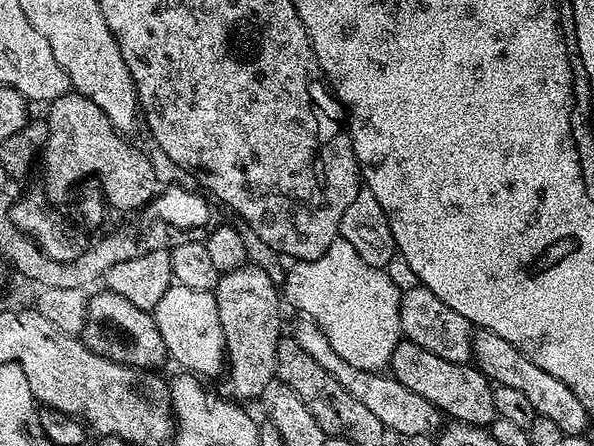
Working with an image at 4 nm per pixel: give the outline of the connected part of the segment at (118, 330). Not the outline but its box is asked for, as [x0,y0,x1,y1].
[80,291,167,370]

